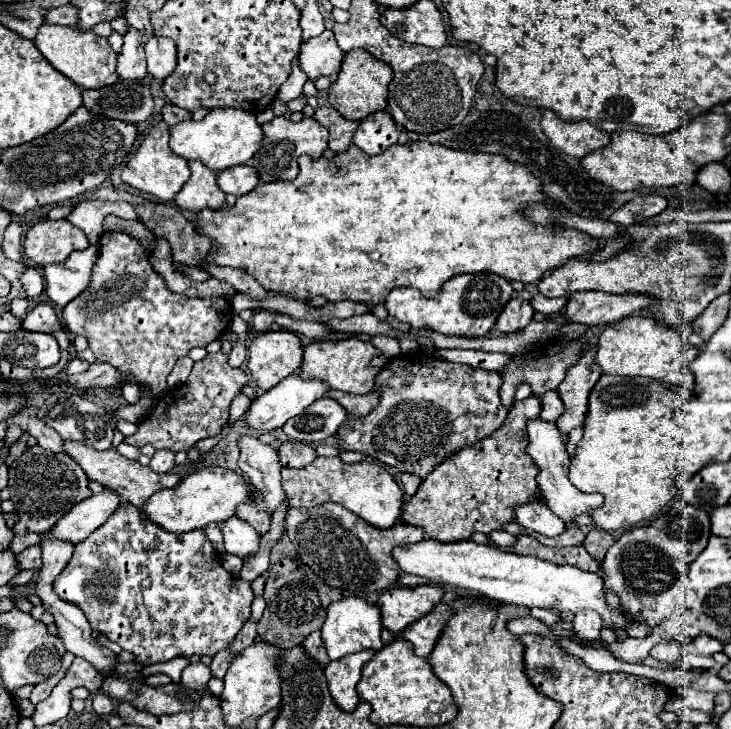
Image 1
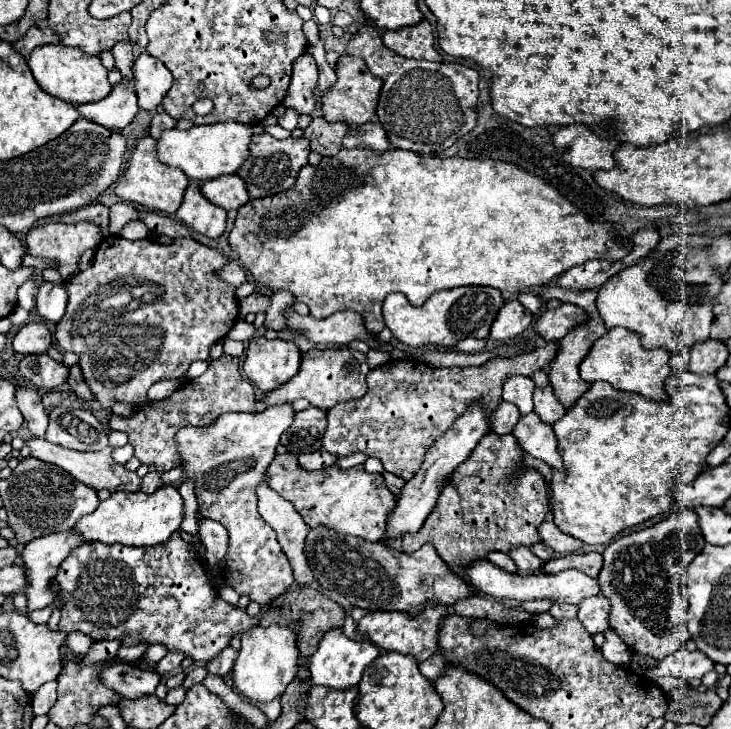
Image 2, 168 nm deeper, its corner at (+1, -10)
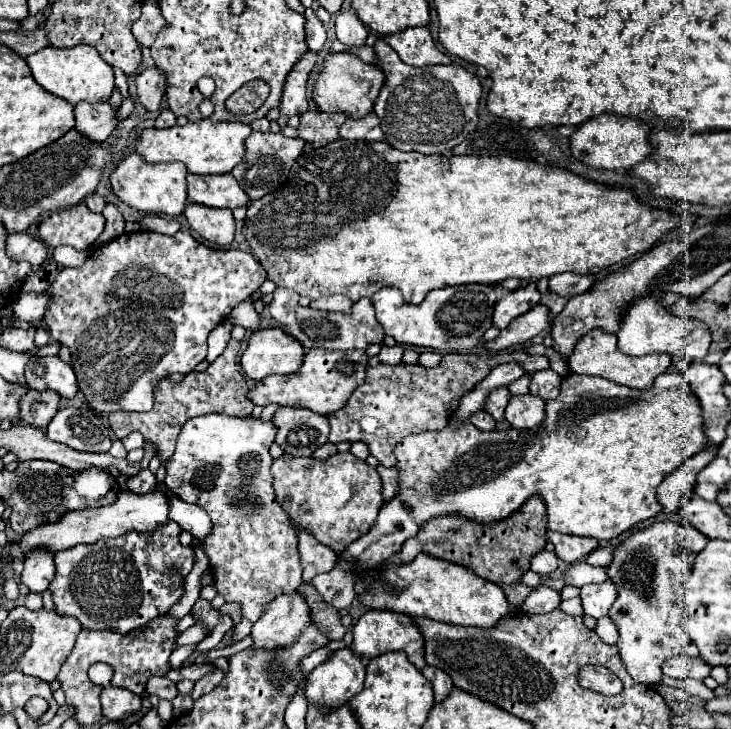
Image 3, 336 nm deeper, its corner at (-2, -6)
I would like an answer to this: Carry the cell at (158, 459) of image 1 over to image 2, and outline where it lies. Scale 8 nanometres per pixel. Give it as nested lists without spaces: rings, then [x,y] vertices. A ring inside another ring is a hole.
[[[149,472],[141,482],[141,490],[145,494],[153,494],[159,486],[161,486],[161,474],[159,472]]]

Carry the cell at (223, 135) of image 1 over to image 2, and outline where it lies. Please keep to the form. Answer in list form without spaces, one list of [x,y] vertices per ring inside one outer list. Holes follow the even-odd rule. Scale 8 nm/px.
[[[233,120],[211,124],[211,126],[193,126],[191,130],[167,130],[157,140],[157,158],[167,164],[181,168],[191,180],[205,182],[219,178],[223,174],[235,174],[239,166],[249,156],[249,142],[251,142],[251,126],[239,124]]]

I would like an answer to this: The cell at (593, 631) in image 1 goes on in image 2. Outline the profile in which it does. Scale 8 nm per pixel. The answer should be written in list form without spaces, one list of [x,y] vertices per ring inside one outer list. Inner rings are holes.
[[[599,594],[599,596],[585,598],[579,604],[577,618],[583,622],[583,626],[587,628],[589,634],[597,634],[597,632],[605,632],[609,628],[609,610],[611,610],[609,600],[603,594]]]

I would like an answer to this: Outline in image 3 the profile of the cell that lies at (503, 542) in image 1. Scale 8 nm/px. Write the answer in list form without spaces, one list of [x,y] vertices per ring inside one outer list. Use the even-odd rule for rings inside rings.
[[[542,550],[530,558],[530,570],[536,574],[550,574],[558,568],[558,558],[554,552]]]

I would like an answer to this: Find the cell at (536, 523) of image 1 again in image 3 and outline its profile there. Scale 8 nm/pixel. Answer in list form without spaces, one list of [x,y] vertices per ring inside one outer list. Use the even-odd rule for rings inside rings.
[[[550,530],[548,540],[556,546],[556,556],[562,558],[564,562],[574,562],[584,556],[588,556],[600,542],[594,538],[580,538],[580,536],[570,536],[570,534],[560,534]]]

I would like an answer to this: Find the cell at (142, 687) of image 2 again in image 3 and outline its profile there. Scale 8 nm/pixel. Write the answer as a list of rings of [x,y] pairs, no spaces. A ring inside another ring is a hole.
[[[150,676],[150,680],[146,682],[146,692],[156,694],[156,696],[166,698],[166,700],[172,700],[178,694],[176,684],[170,682],[166,676]]]

